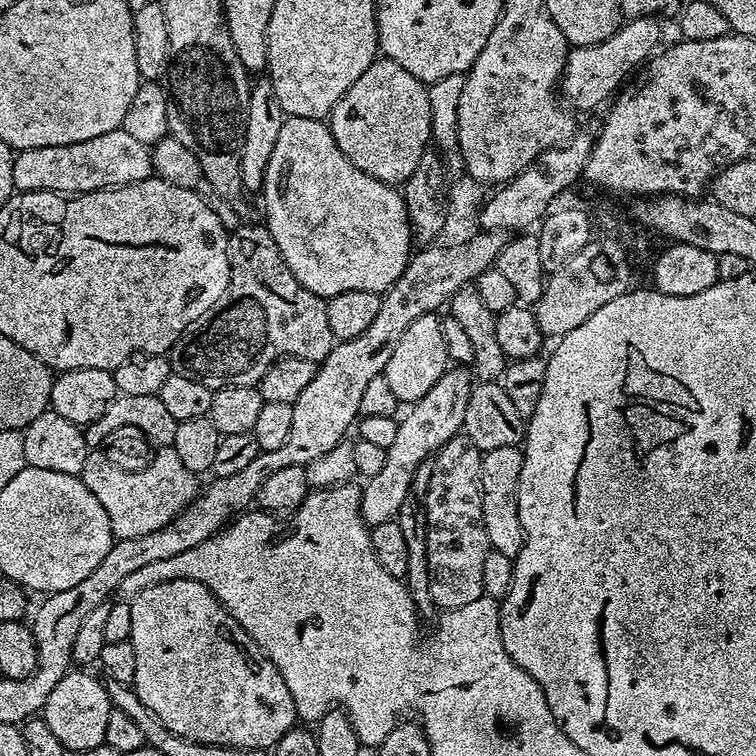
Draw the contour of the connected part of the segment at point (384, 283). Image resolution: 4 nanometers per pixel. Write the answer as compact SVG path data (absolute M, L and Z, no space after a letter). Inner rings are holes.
M290 116L285 119L282 131L278 134L278 142L274 142L274 150L270 153L270 163L266 166L262 189L263 196L264 217L262 217L262 220L270 230L270 234L280 251L281 258L286 262L290 274L294 274L294 278L299 282L300 287L305 288L307 292L313 292L315 296L331 298L338 294L354 291L383 294L392 287L394 282L398 282L398 278L406 270L408 261L414 255L414 247L412 248L412 244L414 245L413 229L408 218L407 206L404 205L403 195L395 187L383 184L382 181L376 180L362 170L358 170L358 166L354 166L347 160L340 147L330 138L330 128L324 120L311 120L310 118L298 118L297 116Z

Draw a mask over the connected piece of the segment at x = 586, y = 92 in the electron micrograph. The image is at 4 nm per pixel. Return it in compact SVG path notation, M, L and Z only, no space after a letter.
M637 16L621 23L616 32L600 44L573 47L564 63L564 73L561 74L558 85L563 103L577 113L588 112L599 104L607 105L621 91L620 83L661 47L660 22L650 16Z

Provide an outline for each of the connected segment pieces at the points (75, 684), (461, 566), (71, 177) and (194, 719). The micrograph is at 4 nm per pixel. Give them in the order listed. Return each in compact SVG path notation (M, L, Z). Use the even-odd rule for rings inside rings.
M69 671L68 675L62 678L62 682L58 682L58 686L54 686L54 690L50 690L50 698L46 698L42 713L42 718L46 722L52 737L69 753L76 752L76 754L82 754L86 750L94 750L104 744L104 739L106 738L106 718L110 718L110 714L114 710L112 700L108 697L107 689L102 684L100 686L94 677L87 676L84 672L87 671Z
M466 435L455 436L450 438L450 442L446 442L446 446L442 446L431 461L432 473L430 474L430 482L426 486L426 494L422 497L422 511L424 514L424 525L428 528L426 534L426 562L428 563L428 585L430 586L430 598L433 605L440 610L451 610L461 608L462 606L470 606L470 602L478 602L478 598L484 595L484 587L482 586L482 569L486 567L486 554L490 550L488 547L488 539L486 538L486 530L482 522L482 494L480 493L480 479L482 478L482 454L478 450L478 446L474 446L474 442L470 442L470 438Z
M123 126L110 130L110 134L98 134L86 142L74 142L70 146L46 146L14 155L14 186L16 192L54 192L57 194L79 194L100 192L103 188L121 188L149 179L153 175L152 153L149 145L137 142L126 134Z
M163 580L161 584L142 589L130 603L132 606L130 610L130 630L132 631L130 643L134 654L134 682L131 687L135 688L142 706L146 706L146 710L150 710L152 715L162 722L162 726L166 730L194 744L213 744L214 746L245 748L246 750L255 748L271 750L287 732L293 731L295 724L292 723L297 723L298 717L294 698L290 698L290 690L286 690L286 682L282 682L282 674L278 674L275 666L253 647L248 635L234 622L232 615L218 603L208 588L193 580Z

